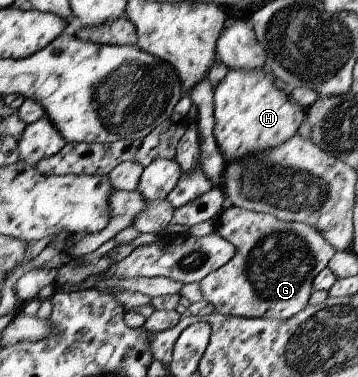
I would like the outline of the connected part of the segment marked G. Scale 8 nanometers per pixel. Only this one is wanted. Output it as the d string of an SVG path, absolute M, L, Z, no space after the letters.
M229 207L218 216L215 232L235 247L235 256L200 282L204 301L215 307L215 313L232 317L288 319L309 304L316 276L328 267L337 252L312 226L291 221L277 222L269 213L256 213L241 207Z

